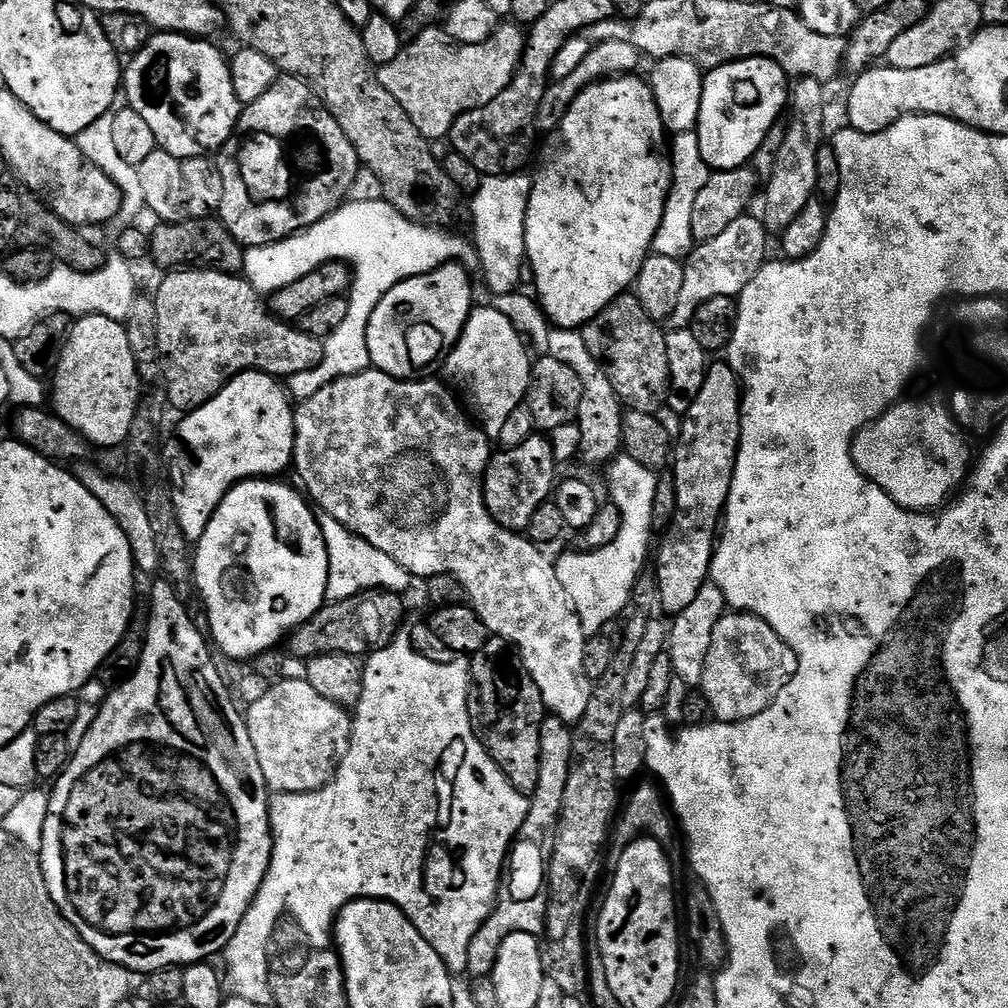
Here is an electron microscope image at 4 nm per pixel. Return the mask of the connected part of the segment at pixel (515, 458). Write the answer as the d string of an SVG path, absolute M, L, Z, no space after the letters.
M544 434L530 435L520 446L500 448L497 453L489 459L484 471L484 505L494 522L520 534L530 526L534 510L549 503L558 483L558 463L549 437Z

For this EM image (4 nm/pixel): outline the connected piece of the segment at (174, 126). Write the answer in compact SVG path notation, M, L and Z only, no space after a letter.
M157 31L148 39L144 49L131 57L123 69L122 92L127 107L138 110L150 130L154 130L157 145L181 162L223 149L224 143L233 139L242 111L241 102L234 94L232 69L226 56L224 60L223 54L207 39L183 36L181 32Z

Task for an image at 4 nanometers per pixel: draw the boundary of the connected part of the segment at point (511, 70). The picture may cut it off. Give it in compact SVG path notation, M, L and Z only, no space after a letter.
M515 22L501 23L495 34L486 38L486 42L459 46L450 39L447 32L439 27L427 28L422 35L409 39L401 47L398 58L394 58L394 62L379 65L378 75L382 86L386 86L386 90L390 90L390 94L394 94L394 98L398 98L398 106L402 106L402 110L406 110L410 122L414 122L414 126L418 126L420 133L429 142L437 142L436 140L442 139L443 136L445 139L451 133L454 122L458 118L462 118L464 112L478 110L482 106L494 102L494 98L498 98L498 94L502 94L502 90L506 90L512 85L512 79L520 69L520 59L524 57L525 43L525 29Z

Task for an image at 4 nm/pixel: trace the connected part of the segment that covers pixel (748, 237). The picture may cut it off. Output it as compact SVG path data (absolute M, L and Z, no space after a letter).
M745 214L726 226L717 238L701 241L695 245L691 254L685 259L681 297L678 298L677 309L666 322L667 329L689 329L698 306L712 298L739 297L739 294L750 284L751 279L763 264L767 263L768 239L767 228L756 215Z

